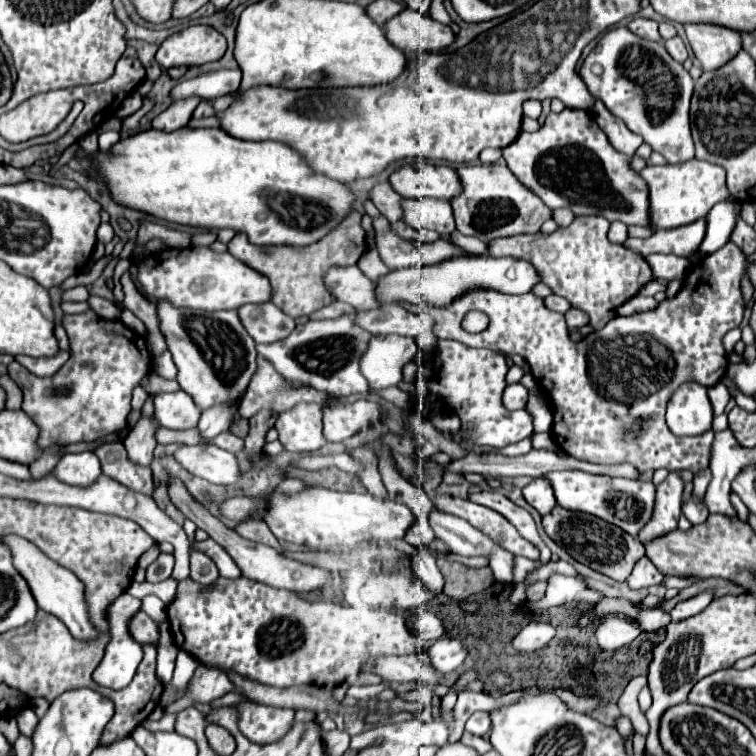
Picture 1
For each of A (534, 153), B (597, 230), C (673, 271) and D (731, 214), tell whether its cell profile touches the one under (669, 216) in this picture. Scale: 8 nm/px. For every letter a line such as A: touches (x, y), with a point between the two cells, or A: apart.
A: touches (648, 197)
B: apart
C: apart
D: touches (715, 204)

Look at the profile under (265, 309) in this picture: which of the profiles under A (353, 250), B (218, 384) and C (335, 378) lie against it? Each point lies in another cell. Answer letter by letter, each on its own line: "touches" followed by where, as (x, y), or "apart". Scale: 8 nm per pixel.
A: touches (282, 310)
B: touches (245, 327)
C: touches (279, 340)

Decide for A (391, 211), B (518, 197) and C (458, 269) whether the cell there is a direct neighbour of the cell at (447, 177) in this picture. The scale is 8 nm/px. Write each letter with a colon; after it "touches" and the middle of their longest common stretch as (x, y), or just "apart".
A: touches (396, 190)
B: touches (461, 185)
C: apart

